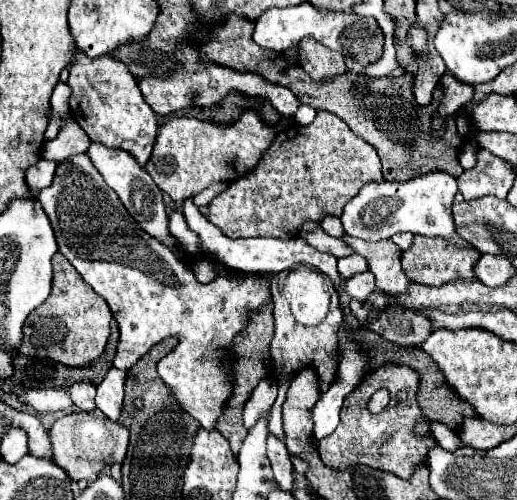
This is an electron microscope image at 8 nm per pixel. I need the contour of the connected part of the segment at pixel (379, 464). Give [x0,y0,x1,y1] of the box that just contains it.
[318,364,436,480]

